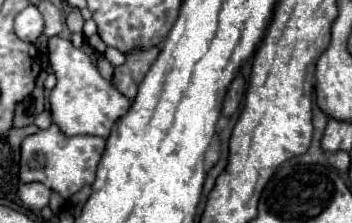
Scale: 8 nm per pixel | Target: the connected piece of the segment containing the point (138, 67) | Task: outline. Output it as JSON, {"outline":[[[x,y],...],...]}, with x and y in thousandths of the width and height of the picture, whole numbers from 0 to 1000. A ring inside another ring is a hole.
{"outline":[[[426,215],[415,233],[369,233],[358,242],[358,278],[324,305],[324,386],[358,430],[381,439],[392,377],[403,368],[409,332],[432,296],[438,260],[449,251],[449,215]]]}

